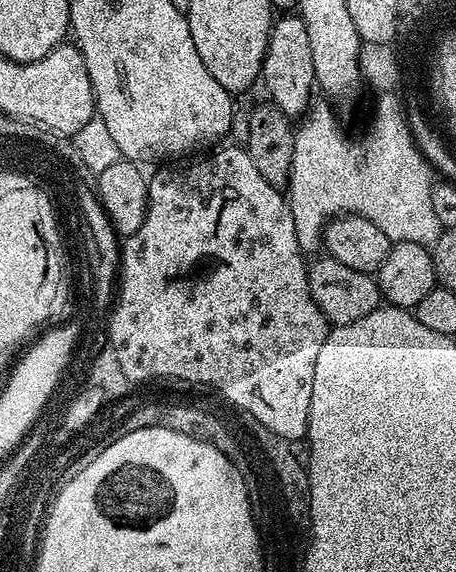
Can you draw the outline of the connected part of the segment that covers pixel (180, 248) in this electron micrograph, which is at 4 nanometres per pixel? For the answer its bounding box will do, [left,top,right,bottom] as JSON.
[106,148,329,443]

